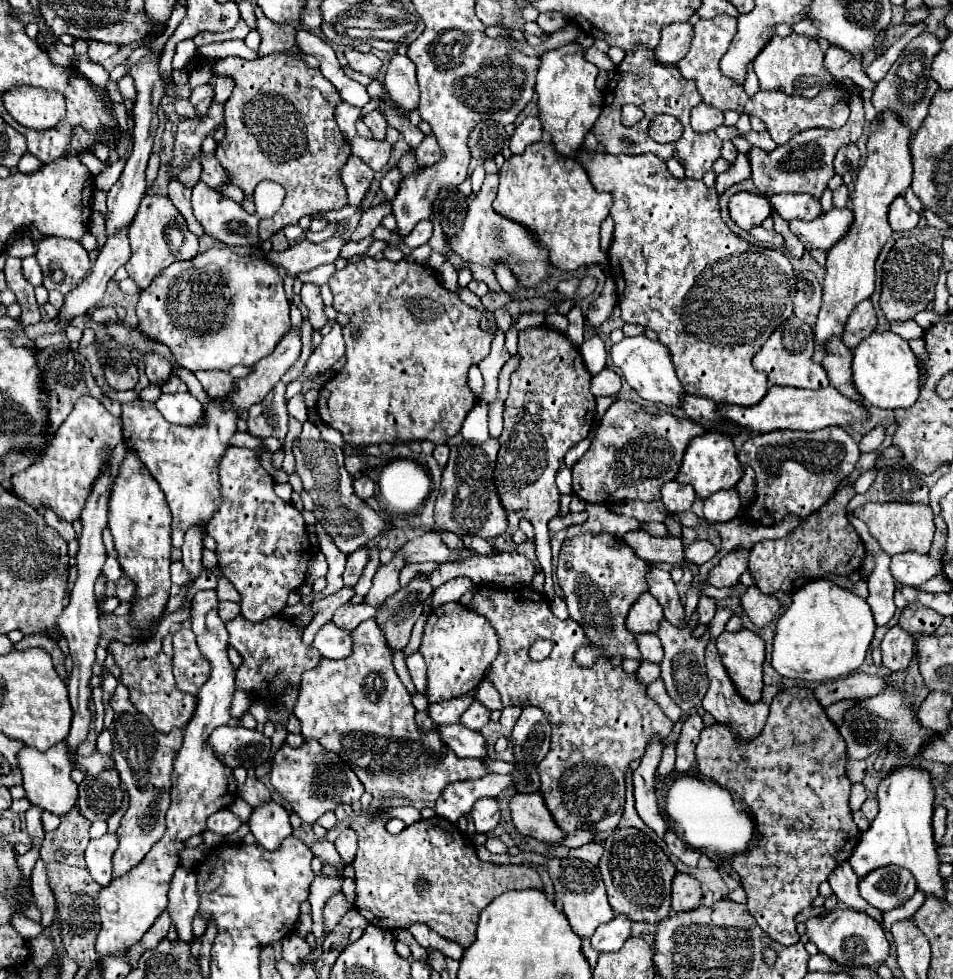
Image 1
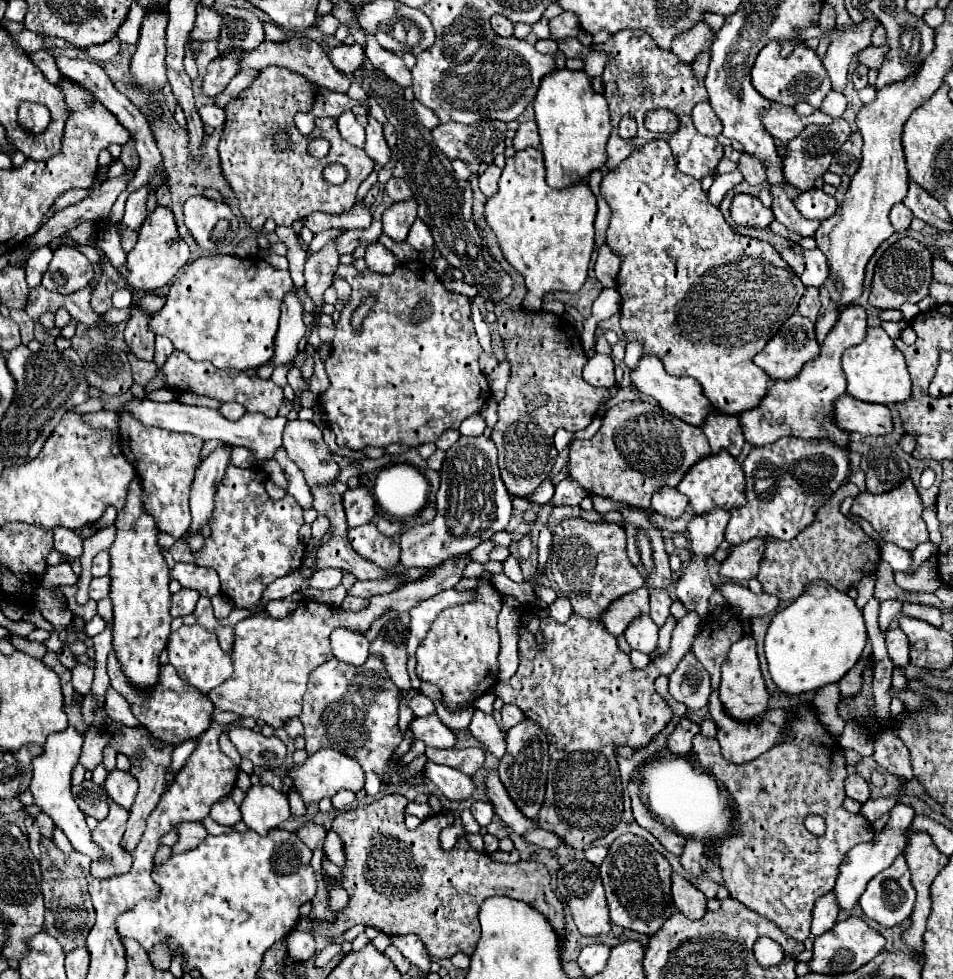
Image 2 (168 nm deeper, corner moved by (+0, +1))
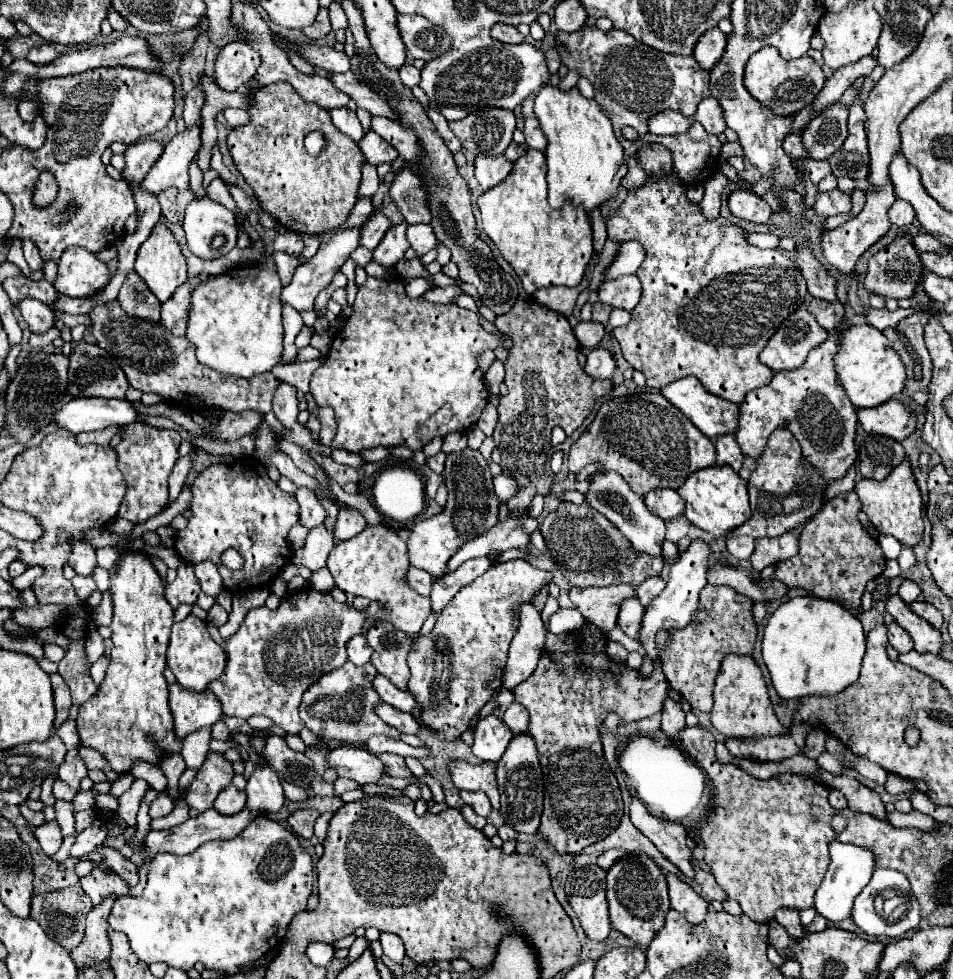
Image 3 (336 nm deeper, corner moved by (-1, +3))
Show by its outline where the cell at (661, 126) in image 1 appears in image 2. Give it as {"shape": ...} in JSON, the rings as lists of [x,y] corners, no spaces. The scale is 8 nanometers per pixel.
{"shape":[[[652,140],[632,152],[616,170],[604,176],[600,194],[612,210],[606,244],[620,258],[616,290],[622,298],[620,324],[624,334],[632,340],[642,340],[644,354],[656,354],[668,374],[698,380],[704,396],[720,412],[742,414],[758,406],[770,378],[752,358],[796,312],[804,294],[798,274],[772,244],[742,236],[728,226],[722,212],[708,202],[700,182],[676,168],[666,140]]]}

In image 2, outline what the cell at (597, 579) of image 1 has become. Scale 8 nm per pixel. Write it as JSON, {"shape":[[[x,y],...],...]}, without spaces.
{"shape":[[[566,518],[558,524],[554,536],[552,536],[552,560],[550,560],[552,576],[560,588],[560,592],[570,600],[572,610],[584,618],[592,618],[592,622],[602,622],[604,610],[616,600],[622,598],[624,594],[638,590],[644,586],[644,578],[640,572],[630,564],[628,554],[626,554],[626,532],[620,524],[590,524],[582,518]]]}

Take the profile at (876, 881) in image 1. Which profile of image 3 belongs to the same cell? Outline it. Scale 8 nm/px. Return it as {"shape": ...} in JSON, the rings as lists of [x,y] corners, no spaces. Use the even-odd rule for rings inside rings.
{"shape":[[[877,868],[873,872],[869,884],[855,898],[855,906],[853,906],[851,918],[853,918],[855,926],[861,928],[867,936],[873,936],[873,938],[879,938],[879,936],[899,938],[899,936],[903,936],[905,932],[913,930],[919,924],[921,914],[919,914],[919,904],[917,904],[917,898],[913,896],[913,892],[911,892],[907,876],[897,872],[897,870]],[[877,896],[881,896],[883,902],[885,902],[883,910],[875,910],[875,906],[873,906]]]}

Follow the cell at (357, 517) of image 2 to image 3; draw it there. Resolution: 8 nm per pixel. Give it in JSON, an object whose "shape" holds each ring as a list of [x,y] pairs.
{"shape":[[[347,508],[337,514],[333,536],[335,536],[335,540],[349,540],[349,538],[357,536],[359,532],[363,532],[365,526],[367,526],[367,522],[361,516],[361,512],[355,508]]]}

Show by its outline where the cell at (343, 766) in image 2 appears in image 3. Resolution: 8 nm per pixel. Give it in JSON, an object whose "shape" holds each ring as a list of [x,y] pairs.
{"shape":[[[357,748],[331,750],[327,766],[333,766],[339,776],[353,778],[357,784],[379,782],[385,774],[385,766],[379,758]]]}

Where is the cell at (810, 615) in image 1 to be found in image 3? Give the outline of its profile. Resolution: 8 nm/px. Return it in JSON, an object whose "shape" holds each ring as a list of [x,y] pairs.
{"shape":[[[797,596],[781,604],[763,632],[763,662],[773,688],[785,700],[803,696],[833,696],[859,678],[865,654],[865,634],[859,618],[845,606],[813,596]]]}

